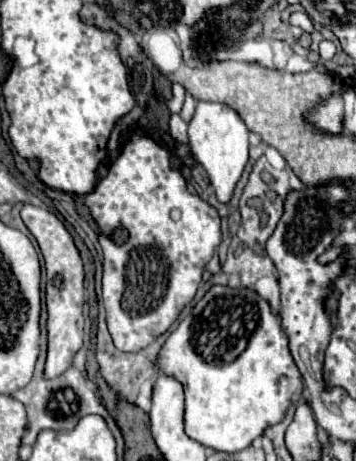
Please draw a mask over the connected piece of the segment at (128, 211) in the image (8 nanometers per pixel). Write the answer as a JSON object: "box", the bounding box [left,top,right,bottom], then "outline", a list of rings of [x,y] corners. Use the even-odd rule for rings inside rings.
{"box":[85,131,221,351],"outline":[[[125,131],[123,137],[121,137],[121,153],[117,157],[117,161],[111,165],[109,173],[95,185],[95,189],[91,193],[87,193],[85,197],[85,205],[91,209],[91,215],[99,227],[99,245],[103,249],[103,303],[105,303],[105,311],[107,311],[107,327],[109,327],[109,333],[113,337],[113,343],[117,349],[121,351],[141,351],[145,349],[149,343],[153,343],[161,333],[165,333],[173,321],[179,317],[179,313],[183,311],[183,307],[187,303],[191,303],[191,299],[195,297],[195,291],[201,283],[201,277],[203,277],[203,269],[205,265],[209,263],[209,259],[213,257],[213,251],[215,247],[221,243],[221,219],[215,211],[215,207],[211,207],[207,201],[203,201],[199,195],[193,195],[189,193],[187,189],[187,181],[185,177],[177,171],[177,169],[171,169],[169,167],[169,151],[165,147],[161,147],[159,143],[155,143],[149,135],[141,133],[141,131]],[[115,229],[127,229],[129,233],[129,239],[123,243],[123,245],[117,245],[113,243],[111,239],[111,233]]]}

